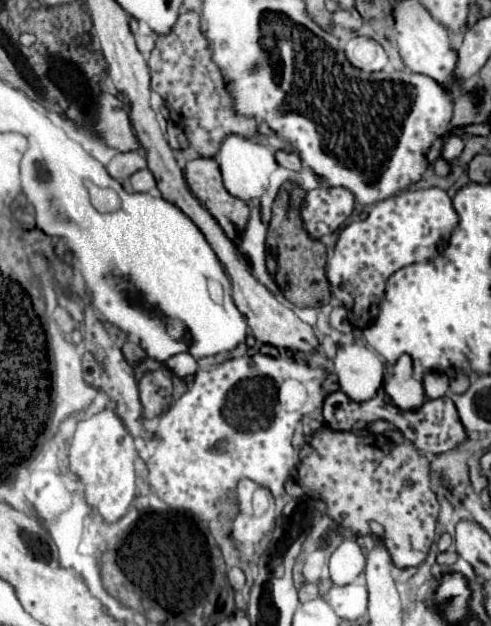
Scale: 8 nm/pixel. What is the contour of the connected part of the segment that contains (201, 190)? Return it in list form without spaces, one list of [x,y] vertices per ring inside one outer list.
[[[197,158],[187,162],[185,180],[189,184],[189,190],[225,230],[229,240],[235,242],[235,230],[243,232],[247,228],[249,206],[247,202],[237,200],[235,196],[229,196],[229,192],[225,192],[217,162],[211,158]]]

